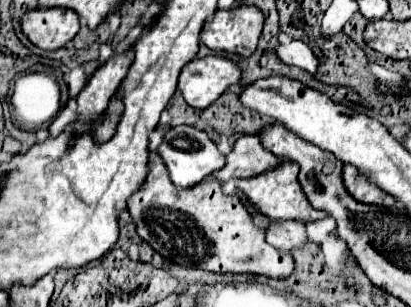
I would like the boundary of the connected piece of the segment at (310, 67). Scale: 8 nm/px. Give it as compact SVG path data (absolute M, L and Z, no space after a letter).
M292 41L288 45L278 45L276 47L276 53L278 53L278 57L284 63L302 67L302 69L306 69L312 75L320 67L320 59L314 55L314 51L304 41Z

